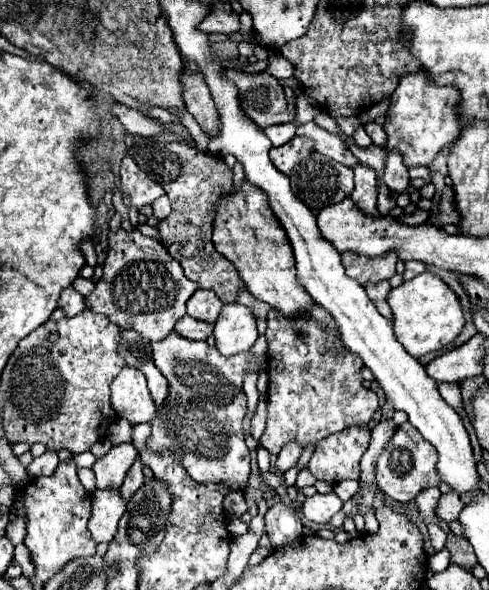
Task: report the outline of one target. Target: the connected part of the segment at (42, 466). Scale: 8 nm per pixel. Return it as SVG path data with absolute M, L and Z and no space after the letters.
M46 452L38 458L34 458L34 462L28 466L28 474L34 478L50 476L56 468L58 468L58 456L54 452Z

